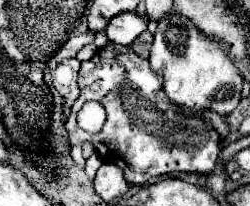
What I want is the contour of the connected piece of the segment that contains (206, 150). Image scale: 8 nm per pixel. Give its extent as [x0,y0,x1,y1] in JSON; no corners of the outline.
[67,42,219,184]

